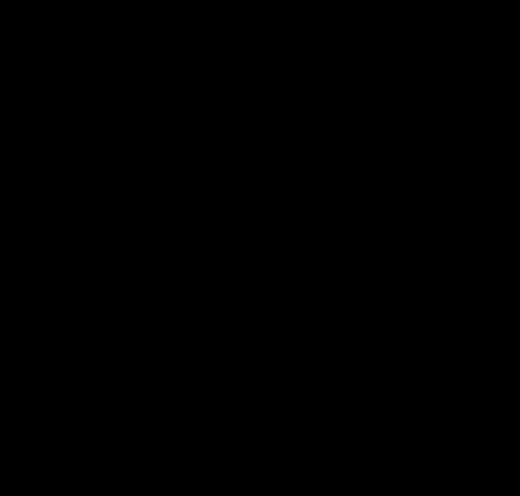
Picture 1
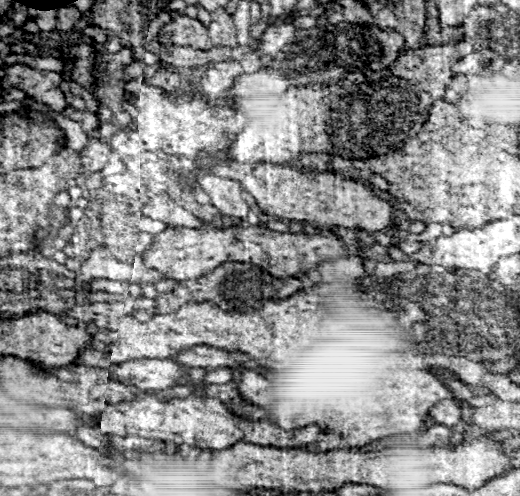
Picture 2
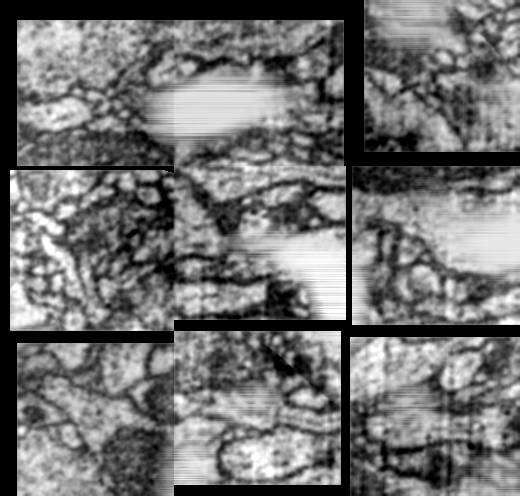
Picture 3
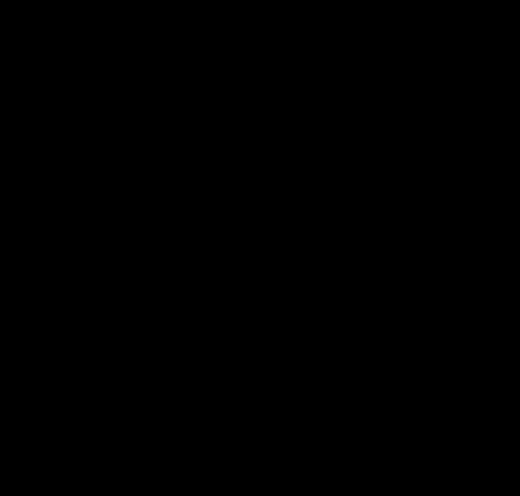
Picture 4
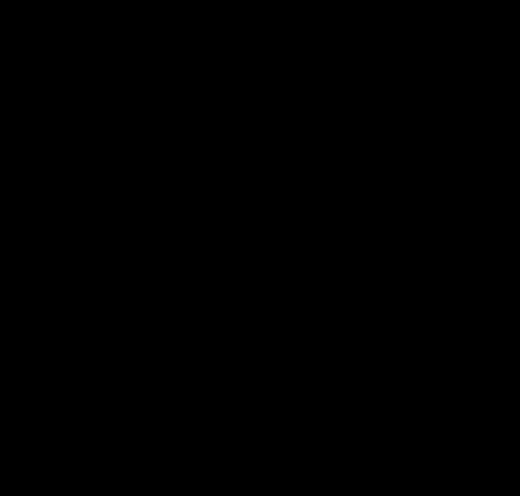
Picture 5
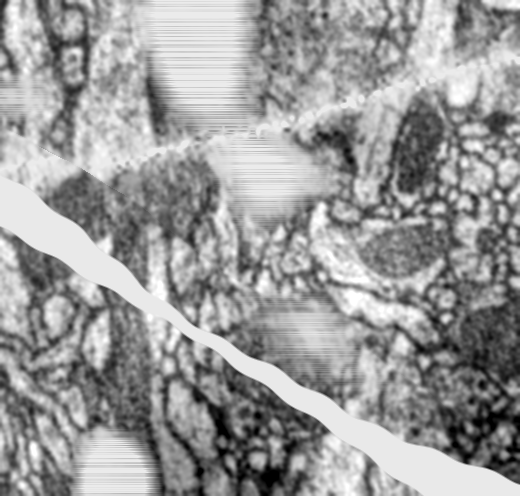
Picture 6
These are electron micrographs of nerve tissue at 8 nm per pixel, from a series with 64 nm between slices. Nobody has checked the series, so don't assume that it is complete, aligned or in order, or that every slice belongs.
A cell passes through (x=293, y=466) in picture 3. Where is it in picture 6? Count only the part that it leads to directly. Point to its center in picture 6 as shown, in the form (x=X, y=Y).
(x=190, y=417)

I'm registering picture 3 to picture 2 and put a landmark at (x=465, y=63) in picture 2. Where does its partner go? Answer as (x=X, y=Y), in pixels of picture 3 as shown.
(x=57, y=414)

